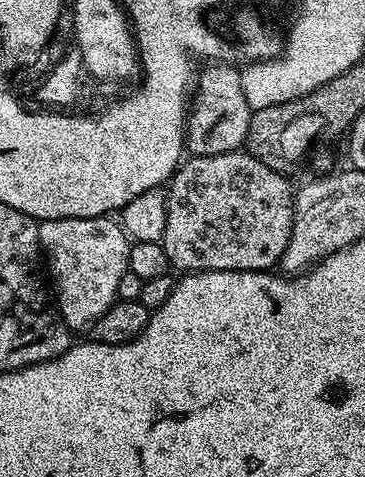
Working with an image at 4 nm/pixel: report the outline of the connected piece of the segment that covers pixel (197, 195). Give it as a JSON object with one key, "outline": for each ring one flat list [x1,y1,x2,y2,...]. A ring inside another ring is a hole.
{"outline":[[247,151,187,158,169,180,165,198,166,225,161,243,169,264,184,273,266,271,277,266,293,231,296,191,287,179,283,172,270,169]]}

